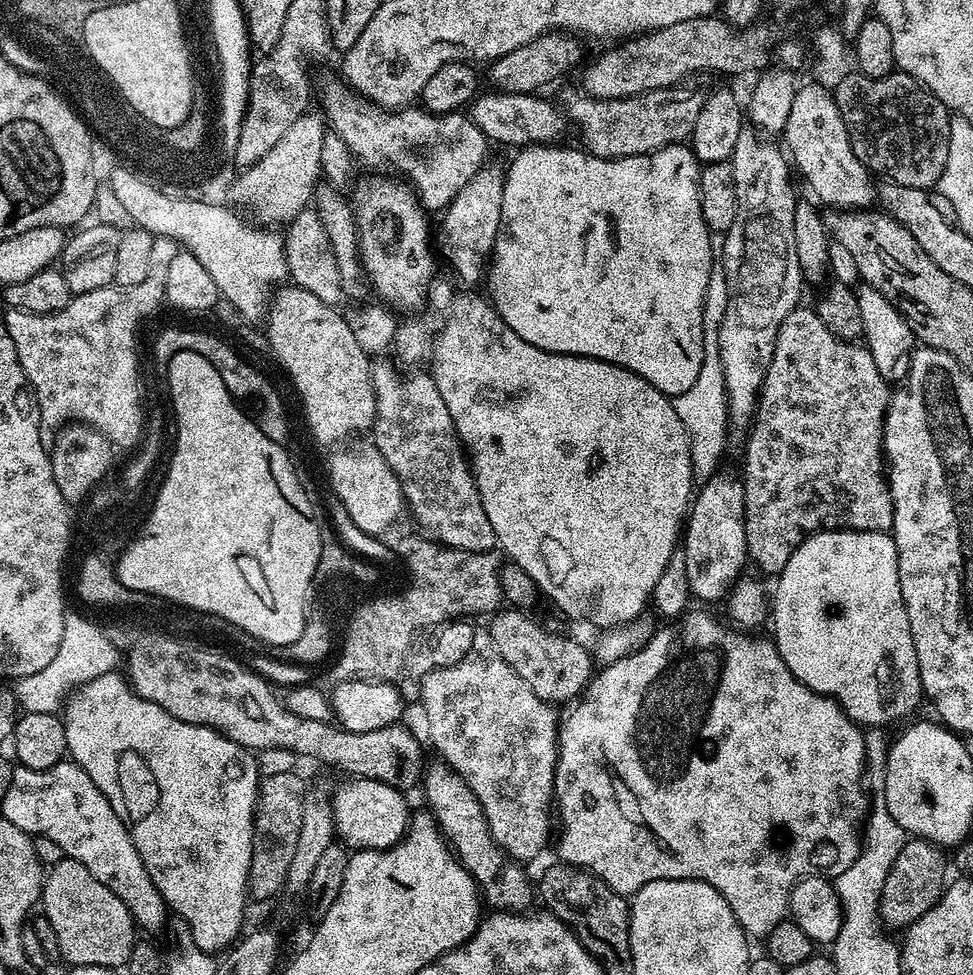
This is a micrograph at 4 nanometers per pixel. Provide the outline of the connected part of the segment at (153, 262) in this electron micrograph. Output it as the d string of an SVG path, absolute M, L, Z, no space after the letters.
M158 236L154 239L154 250L150 250L150 270L146 282L138 286L121 288L109 286L102 290L90 290L73 295L72 301L54 314L30 314L29 312L5 311L2 323L14 342L18 362L40 411L40 427L45 441L56 439L61 428L79 422L96 428L117 449L135 449L141 443L146 428L146 412L140 409L140 372L136 369L136 331L143 316L152 316L165 303L164 287L166 270L176 257L178 245L175 240Z

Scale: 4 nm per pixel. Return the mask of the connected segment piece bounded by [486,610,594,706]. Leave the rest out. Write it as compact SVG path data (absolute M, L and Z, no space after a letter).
M500 610L491 617L486 628L486 635L492 640L492 645L502 654L502 658L530 686L530 690L553 706L567 705L579 697L587 688L589 680L594 675L594 656L576 640L568 636L555 636L544 628L539 628L524 610Z

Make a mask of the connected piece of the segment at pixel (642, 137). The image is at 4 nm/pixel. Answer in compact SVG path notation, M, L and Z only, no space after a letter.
M684 86L655 89L653 92L644 92L639 96L628 96L619 100L600 100L598 97L587 94L572 96L568 100L566 116L580 127L580 136L583 147L594 156L601 156L607 160L626 158L653 152L665 148L668 144L679 144L687 141L692 134L692 127L698 118L698 110L702 110L702 102L706 98L705 89L696 88L687 92Z

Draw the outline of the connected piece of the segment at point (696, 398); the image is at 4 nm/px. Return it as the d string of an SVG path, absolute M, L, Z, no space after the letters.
M713 262L710 266L710 282L706 286L706 298L702 310L702 330L704 331L704 357L702 370L698 370L698 379L682 394L671 397L674 410L682 426L686 426L686 434L690 442L690 458L692 459L692 474L697 481L709 480L715 475L720 465L720 455L724 452L726 434L730 432L728 418L728 396L724 382L724 371L720 361L718 346L718 330L722 322L722 314L726 314L728 287L724 265Z

